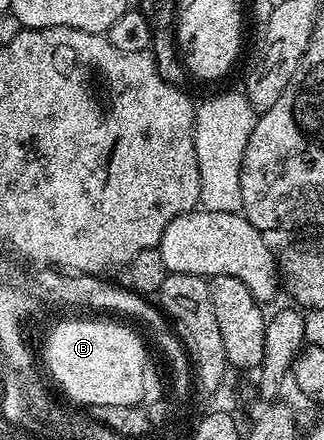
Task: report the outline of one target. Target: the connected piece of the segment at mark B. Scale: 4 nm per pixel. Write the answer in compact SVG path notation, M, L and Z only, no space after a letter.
M61 322L50 332L45 342L43 362L48 377L53 377L61 385L70 403L82 402L82 407L92 408L103 404L136 406L142 401L141 393L145 390L145 346L140 336L129 326L120 326L117 322Z

